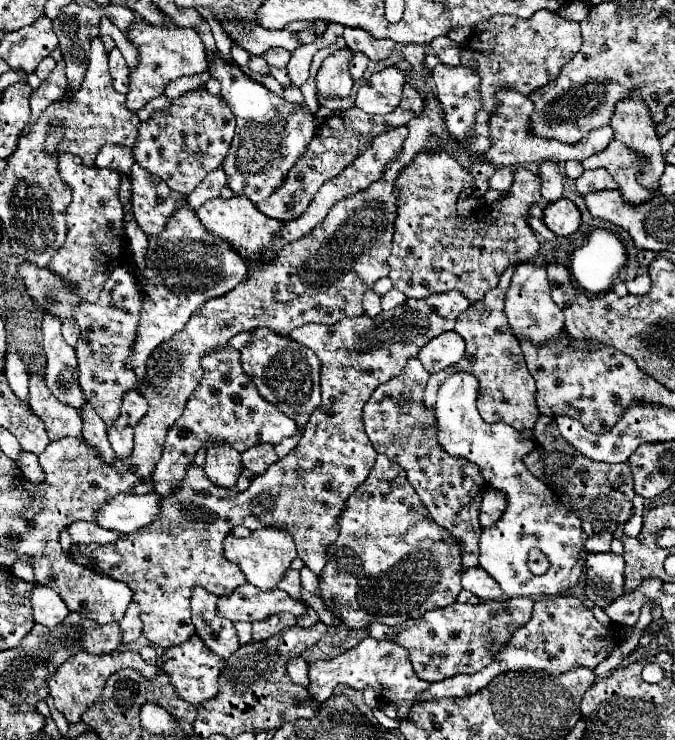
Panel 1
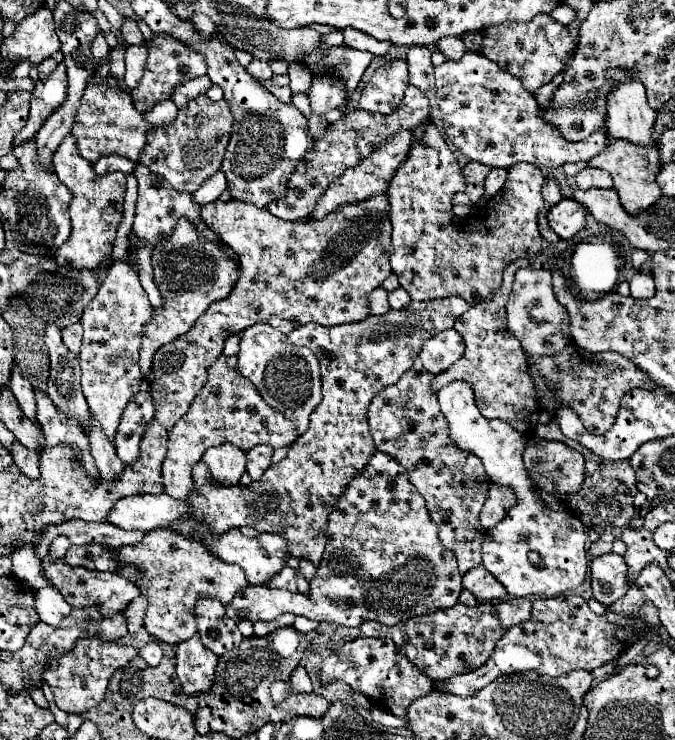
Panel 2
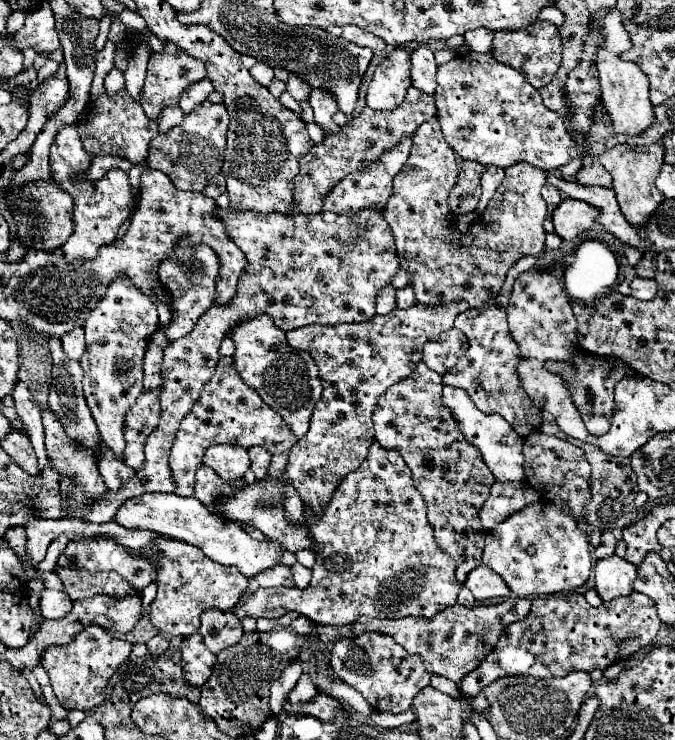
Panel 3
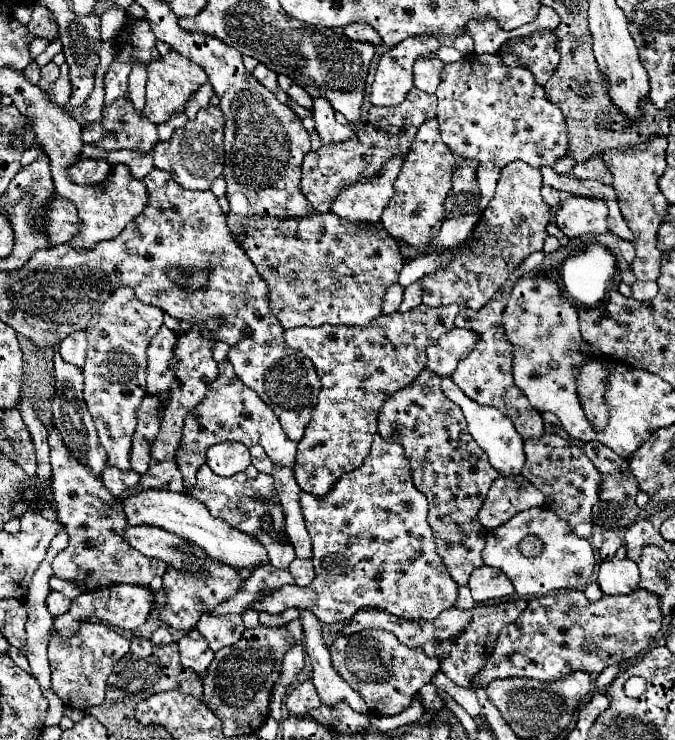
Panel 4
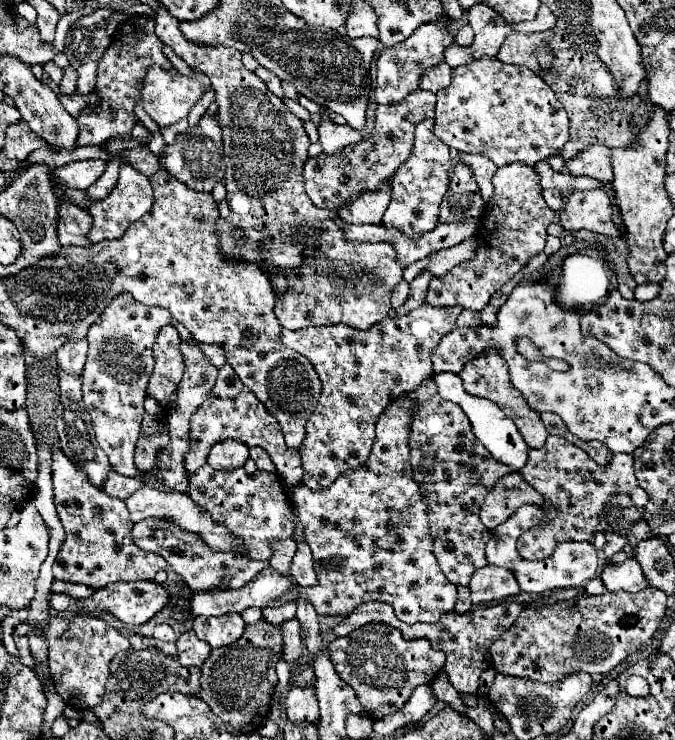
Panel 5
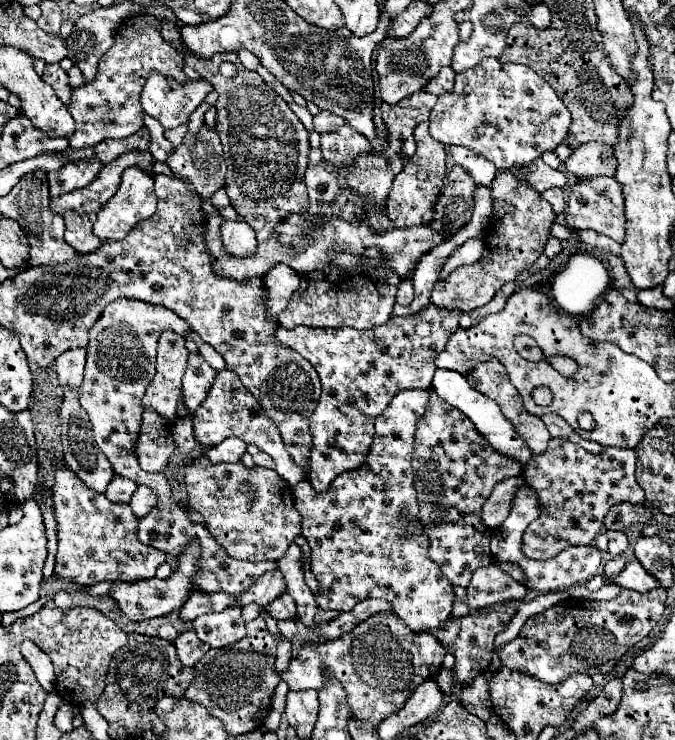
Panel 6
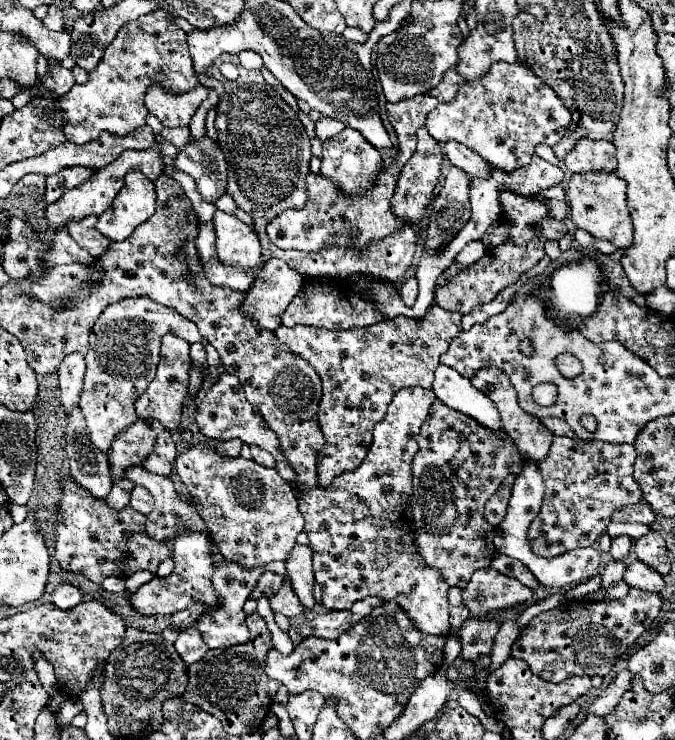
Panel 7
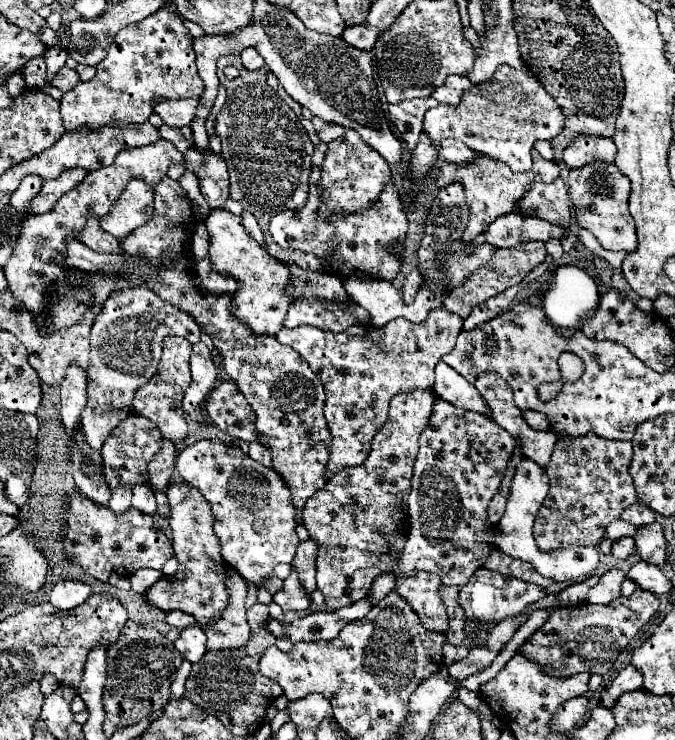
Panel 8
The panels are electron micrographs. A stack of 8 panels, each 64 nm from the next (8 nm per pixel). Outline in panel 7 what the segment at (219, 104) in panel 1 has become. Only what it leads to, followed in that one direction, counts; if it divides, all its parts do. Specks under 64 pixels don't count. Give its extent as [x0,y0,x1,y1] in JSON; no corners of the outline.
[174,136,226,202]

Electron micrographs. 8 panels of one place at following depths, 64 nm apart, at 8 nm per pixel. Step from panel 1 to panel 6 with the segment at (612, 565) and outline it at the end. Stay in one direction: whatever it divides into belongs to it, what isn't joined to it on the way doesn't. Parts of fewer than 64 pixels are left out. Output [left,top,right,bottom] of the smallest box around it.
[610,560,658,592]

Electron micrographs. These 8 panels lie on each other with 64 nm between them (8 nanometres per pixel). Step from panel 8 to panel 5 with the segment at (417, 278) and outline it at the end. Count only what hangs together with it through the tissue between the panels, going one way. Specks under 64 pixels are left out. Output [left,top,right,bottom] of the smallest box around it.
[392,280,410,310]

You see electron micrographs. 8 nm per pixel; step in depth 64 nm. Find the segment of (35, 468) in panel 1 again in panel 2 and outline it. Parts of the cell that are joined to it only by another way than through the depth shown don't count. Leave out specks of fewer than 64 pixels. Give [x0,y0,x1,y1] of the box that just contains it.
[12,442,40,480]

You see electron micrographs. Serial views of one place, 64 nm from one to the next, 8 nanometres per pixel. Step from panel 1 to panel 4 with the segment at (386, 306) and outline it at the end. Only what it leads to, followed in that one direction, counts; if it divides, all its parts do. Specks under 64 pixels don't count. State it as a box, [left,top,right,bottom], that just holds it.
[400,282,422,312]

